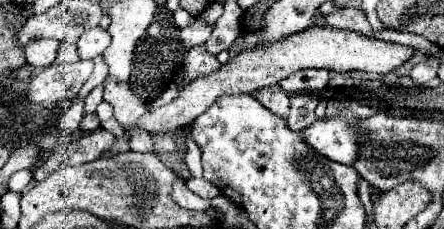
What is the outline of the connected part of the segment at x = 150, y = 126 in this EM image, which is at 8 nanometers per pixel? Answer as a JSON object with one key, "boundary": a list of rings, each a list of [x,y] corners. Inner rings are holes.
{"boundary":[[[309,27],[301,31],[299,35],[287,37],[283,43],[277,43],[273,47],[255,47],[241,51],[235,59],[221,65],[219,71],[201,75],[195,81],[183,85],[179,97],[163,105],[159,109],[149,111],[141,117],[141,129],[147,133],[161,133],[161,131],[175,131],[185,127],[187,123],[195,121],[211,103],[215,103],[221,95],[235,95],[235,93],[253,93],[261,87],[271,87],[279,83],[281,79],[289,77],[293,71],[299,69],[333,69],[339,73],[355,73],[355,71],[373,71],[373,73],[391,73],[403,63],[407,63],[413,57],[415,49],[387,43],[381,39],[371,39],[355,31],[345,29],[331,29],[331,27]]]}

